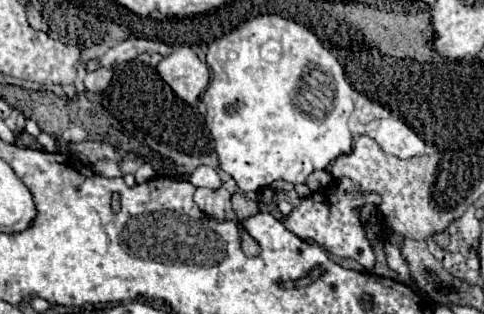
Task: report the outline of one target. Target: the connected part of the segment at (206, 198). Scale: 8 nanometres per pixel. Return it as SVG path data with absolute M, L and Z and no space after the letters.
M198 187L196 193L194 193L194 203L208 217L214 217L214 219L220 219L220 221L222 219L236 221L236 213L232 211L232 205L230 205L230 193L224 187L220 187L220 189Z

